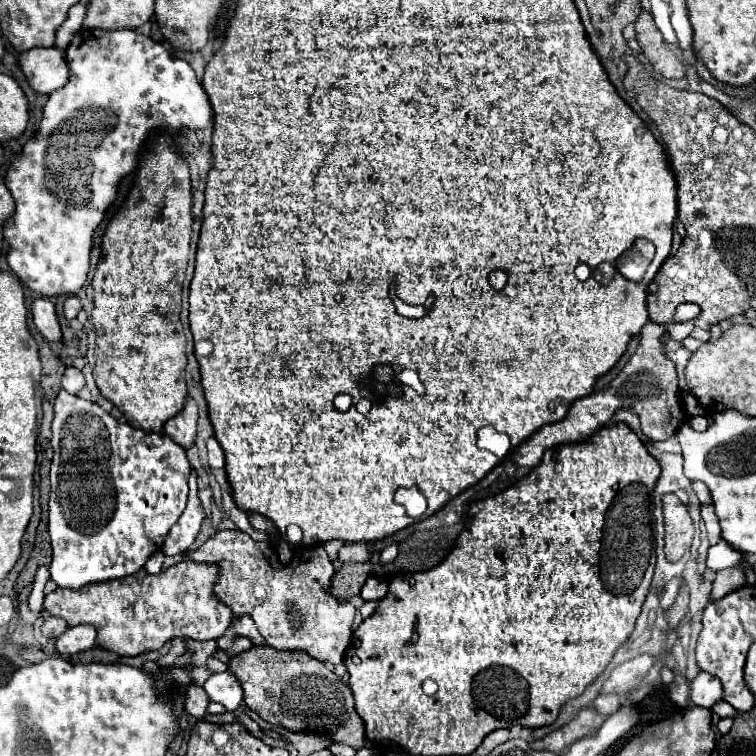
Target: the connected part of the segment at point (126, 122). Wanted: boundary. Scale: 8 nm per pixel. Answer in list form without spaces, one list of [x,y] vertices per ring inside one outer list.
[[[79,30],[75,34],[75,38],[71,40],[67,52],[67,60],[71,66],[71,78],[67,82],[67,86],[55,90],[49,94],[49,100],[43,108],[43,120],[41,126],[35,134],[35,138],[31,138],[25,146],[23,146],[23,154],[21,156],[13,156],[11,158],[11,166],[5,174],[5,184],[11,192],[11,196],[15,198],[15,206],[17,206],[17,214],[13,214],[13,218],[5,224],[5,240],[9,242],[9,252],[7,252],[7,262],[11,272],[33,292],[41,294],[41,296],[61,296],[61,294],[77,294],[81,290],[81,286],[87,280],[87,272],[89,272],[89,254],[91,254],[91,246],[93,246],[93,232],[99,226],[99,222],[105,216],[105,210],[113,204],[115,196],[117,196],[117,184],[123,176],[127,176],[139,158],[141,152],[141,144],[147,140],[149,132],[159,128],[165,130],[169,134],[177,134],[177,130],[181,126],[189,126],[189,128],[205,128],[207,122],[213,118],[213,110],[209,104],[209,98],[203,90],[203,86],[199,84],[199,80],[195,78],[193,68],[181,60],[181,58],[173,58],[159,42],[137,34],[135,30]]]

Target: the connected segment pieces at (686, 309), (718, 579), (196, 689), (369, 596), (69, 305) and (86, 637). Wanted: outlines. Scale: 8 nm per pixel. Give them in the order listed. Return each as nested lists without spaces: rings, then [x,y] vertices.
[[[691,302],[681,304],[681,306],[677,308],[677,312],[675,312],[675,320],[677,320],[677,322],[681,322],[681,320],[693,320],[695,316],[699,316],[699,312],[701,312],[701,308],[695,306],[695,304],[691,304]]]
[[[733,566],[733,568],[719,570],[717,576],[715,576],[715,582],[713,582],[711,600],[723,598],[723,596],[731,594],[733,590],[739,590],[745,584],[747,584],[747,576],[745,576],[745,570],[741,566]]]
[[[191,686],[187,690],[187,700],[185,700],[185,710],[195,716],[195,718],[203,718],[205,716],[205,710],[207,710],[207,704],[209,704],[209,698],[205,694],[205,690],[201,686]]]
[[[371,576],[363,590],[361,590],[361,598],[363,600],[381,600],[385,594],[387,594],[387,580],[385,578],[377,578],[377,576]]]
[[[69,296],[69,298],[65,300],[65,318],[67,318],[67,320],[75,318],[81,308],[83,308],[83,306],[81,306],[81,300],[79,300],[77,296]]]
[[[81,624],[81,626],[73,626],[67,628],[57,640],[55,640],[55,648],[59,654],[77,654],[83,650],[89,650],[95,644],[95,628],[89,624]]]

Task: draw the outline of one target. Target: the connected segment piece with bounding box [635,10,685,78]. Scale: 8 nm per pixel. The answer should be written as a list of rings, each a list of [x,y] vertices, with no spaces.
[[[641,10],[635,22],[635,30],[643,54],[659,74],[663,74],[665,78],[685,78],[685,64],[665,46],[663,36],[653,22],[651,12]]]

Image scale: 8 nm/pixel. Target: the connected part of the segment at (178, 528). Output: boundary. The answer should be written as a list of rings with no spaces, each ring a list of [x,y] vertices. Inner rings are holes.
[[[191,470],[187,510],[183,512],[183,518],[179,518],[179,522],[169,530],[165,544],[163,544],[163,554],[175,556],[175,554],[189,550],[191,544],[195,542],[195,538],[199,536],[203,520],[205,520],[205,508],[203,508],[201,500],[197,498],[197,474],[195,474],[195,470]]]

